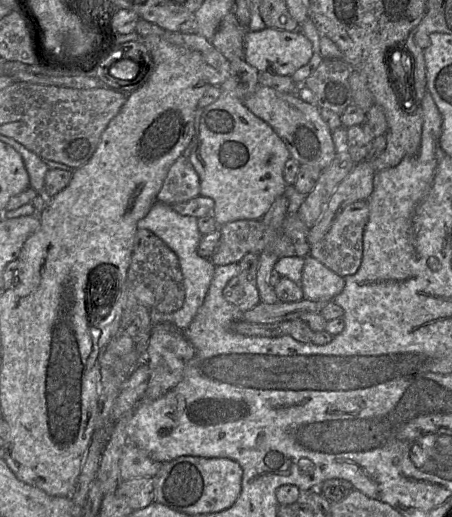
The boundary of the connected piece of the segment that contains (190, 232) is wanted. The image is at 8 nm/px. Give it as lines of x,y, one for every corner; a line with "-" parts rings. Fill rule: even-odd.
157,201
149,213
137,223
138,229
152,231
176,254
184,280
185,302
182,308
170,314
150,310
152,325
169,323
174,325
179,331
185,331
194,320
208,293
216,267
210,259
201,258
197,253
198,246
203,237
199,232
197,219
179,215
171,205

